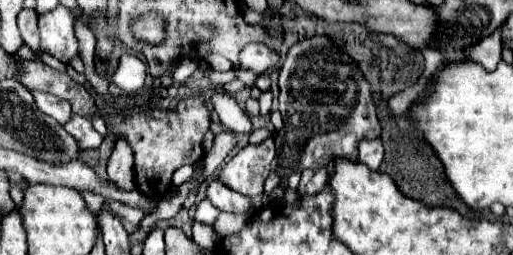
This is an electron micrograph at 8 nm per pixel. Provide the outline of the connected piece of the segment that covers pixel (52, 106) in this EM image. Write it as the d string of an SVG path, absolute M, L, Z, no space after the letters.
M35 91L33 97L35 97L35 105L39 107L39 111L53 117L59 125L65 125L67 119L71 119L73 113L71 113L71 105L67 101L59 101L55 95L39 93L39 91Z

